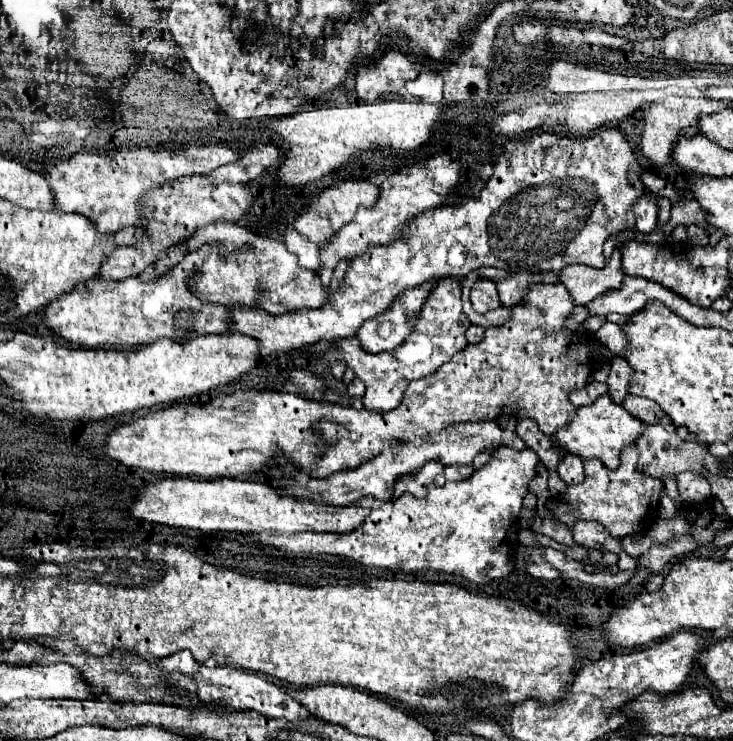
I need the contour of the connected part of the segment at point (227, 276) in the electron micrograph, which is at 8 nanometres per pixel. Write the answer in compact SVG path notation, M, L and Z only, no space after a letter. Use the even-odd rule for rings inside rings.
M208 224L198 228L194 234L190 234L188 238L182 240L184 248L188 252L200 250L204 244L210 246L210 254L204 260L204 264L200 268L196 268L192 272L192 276L188 278L188 290L192 294L196 294L202 302L210 302L210 304L220 304L220 306L236 306L236 304L244 304L244 306L252 306L252 308L262 308L268 314L286 314L290 310L298 310L298 308L320 308L326 304L328 294L324 290L324 286L320 284L318 276L308 272L306 268L300 268L296 262L296 256L292 256L286 248L284 242L272 236L256 236L254 232L250 232L246 226L240 224ZM224 248L224 254L220 254L218 250Z

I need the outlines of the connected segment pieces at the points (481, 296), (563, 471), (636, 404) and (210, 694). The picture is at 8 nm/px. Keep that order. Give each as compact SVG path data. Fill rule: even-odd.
M486 278L476 280L470 288L470 302L478 314L486 314L486 312L498 308L500 300L496 294L496 284L492 280L486 280Z
M572 454L562 456L558 464L558 474L566 484L580 484L580 480L584 478L580 456L572 456Z
M628 394L622 400L622 408L626 408L632 416L640 418L646 424L658 424L658 420L654 418L654 410L656 410L656 402L648 400L648 398L640 398L640 396L632 396Z
M180 650L164 660L160 660L160 664L164 666L166 672L172 672L172 670L180 670L184 672L186 676L194 678L196 684L198 684L198 698L202 702L218 702L220 706L224 708L232 708L236 712L242 712L242 710L256 710L264 716L284 716L286 720L310 720L310 712L302 706L302 704L296 704L296 700L292 700L282 688L278 688L276 684L272 682L266 682L264 678L260 678L258 674L250 674L246 670L238 670L238 668L228 668L228 666L214 666L214 668L208 668L204 664L198 664L190 650Z

